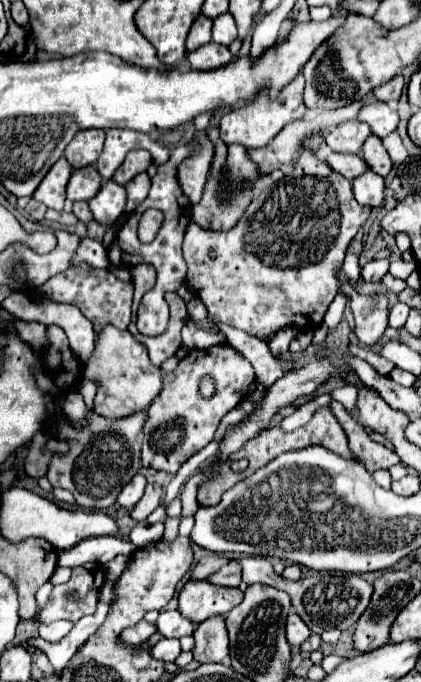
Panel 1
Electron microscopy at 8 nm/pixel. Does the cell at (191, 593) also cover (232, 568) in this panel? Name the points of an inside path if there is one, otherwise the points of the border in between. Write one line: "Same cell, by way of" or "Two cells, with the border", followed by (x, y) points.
Two cells, with the border (207, 580), (209, 583), (212, 583), (213, 585), (238, 588)

